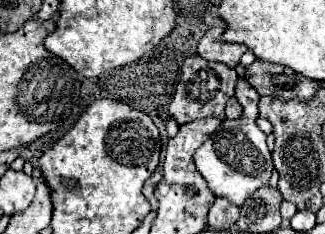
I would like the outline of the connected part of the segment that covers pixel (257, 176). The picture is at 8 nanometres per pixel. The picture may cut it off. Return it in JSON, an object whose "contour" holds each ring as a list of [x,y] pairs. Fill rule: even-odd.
{"contour":[[[239,76],[239,80],[237,80],[235,98],[243,106],[245,116],[241,116],[235,122],[223,122],[217,132],[219,136],[211,136],[195,152],[195,164],[215,196],[227,198],[235,206],[243,206],[243,202],[251,194],[255,194],[263,184],[269,182],[269,178],[273,174],[273,160],[271,160],[271,150],[267,148],[267,142],[265,142],[265,134],[255,124],[255,118],[259,116],[259,112],[257,112],[259,94],[245,76]]]}

